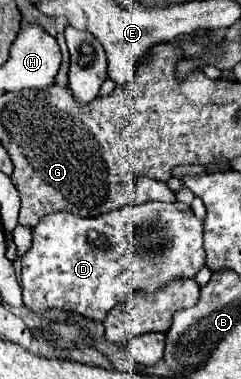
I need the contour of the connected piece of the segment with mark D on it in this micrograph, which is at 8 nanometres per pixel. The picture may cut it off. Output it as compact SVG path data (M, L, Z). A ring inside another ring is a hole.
M147 203L127 205L121 211L107 213L103 217L75 217L71 213L51 213L39 221L33 229L33 247L21 259L21 287L23 303L33 311L45 311L49 307L81 313L95 321L105 321L105 315L117 305L131 299L139 289L155 291L171 279L195 277L206 265L203 248L203 221L196 218L190 206L183 203Z

